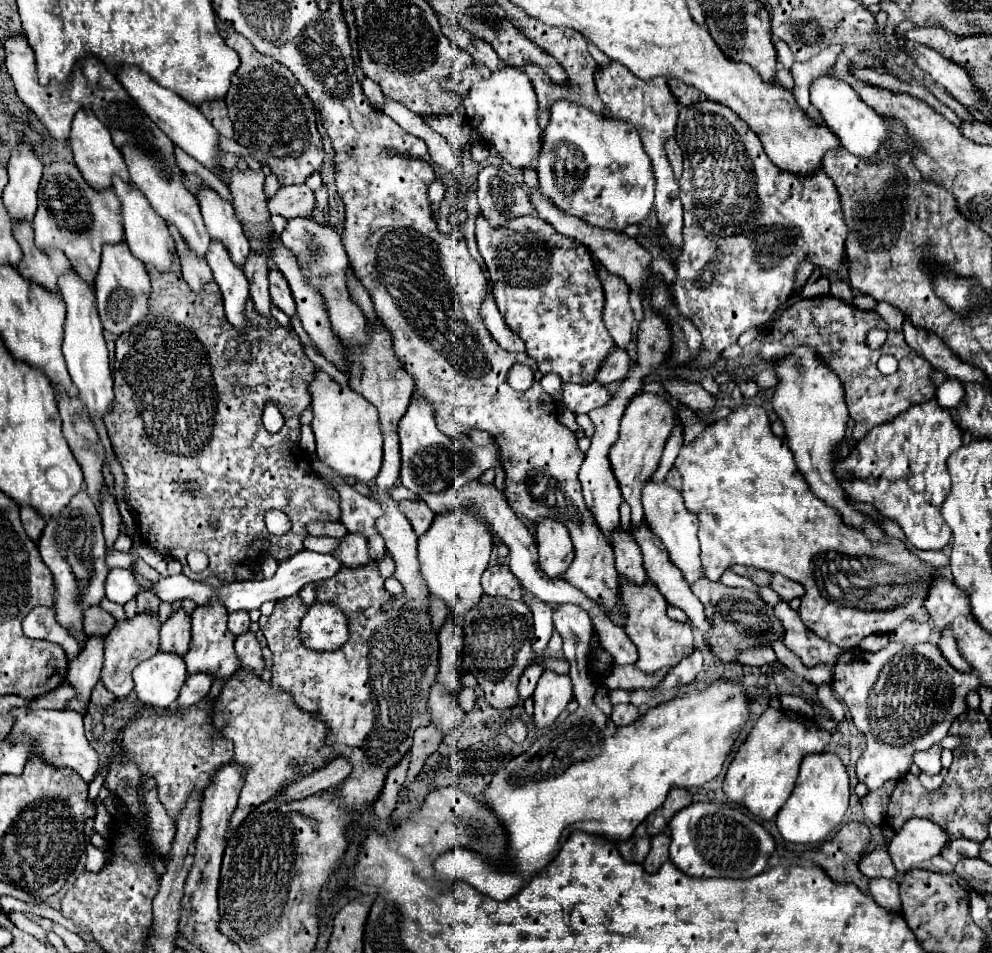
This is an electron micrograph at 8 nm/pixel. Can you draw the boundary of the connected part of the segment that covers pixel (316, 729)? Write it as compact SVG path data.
M240 668L232 674L232 678L228 678L214 710L214 726L234 742L234 760L246 768L238 808L230 820L232 830L240 826L252 808L268 802L286 780L310 774L316 768L326 766L336 756L334 748L326 744L326 736L330 732L328 724L324 724L316 714L298 708L290 692L272 686L270 682L262 682L250 668Z

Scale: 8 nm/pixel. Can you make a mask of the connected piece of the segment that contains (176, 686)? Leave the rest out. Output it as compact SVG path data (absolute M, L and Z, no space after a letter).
M158 652L156 656L140 662L134 670L134 692L142 704L154 704L158 708L170 708L188 672L184 658L172 652Z

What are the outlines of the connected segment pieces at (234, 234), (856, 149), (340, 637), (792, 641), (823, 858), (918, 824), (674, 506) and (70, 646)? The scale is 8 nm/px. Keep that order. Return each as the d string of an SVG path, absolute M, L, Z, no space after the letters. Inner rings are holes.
M204 184L204 190L196 194L200 208L202 208L202 218L204 224L214 240L222 240L224 246L228 248L234 264L242 266L244 260L250 254L250 242L248 236L242 230L240 220L236 218L232 202L220 198L210 186Z
M834 76L816 78L810 84L810 102L822 114L826 128L840 140L840 144L848 152L852 152L860 158L870 158L884 144L886 128L884 128L882 116L878 112L874 112L872 108L868 108L868 104L864 104L864 100L860 100L860 96L856 96L854 88L848 82L838 80Z
M316 602L300 624L302 640L312 650L334 650L348 640L346 616L328 602Z
M778 602L774 604L774 616L782 622L784 626L784 644L790 648L794 654L798 654L804 662L804 666L812 668L820 662L826 664L836 664L836 658L840 656L840 648L836 644L828 644L826 640L818 638L806 624L800 620L798 612L790 608L788 602Z
M862 822L844 824L834 838L824 842L812 852L812 860L828 874L832 882L854 884L862 892L868 892L868 882L860 870L858 862L870 844L870 830Z
M910 818L908 824L904 824L904 828L888 842L888 854L898 870L896 878L902 878L908 870L942 854L948 844L950 836L944 828L924 818Z
M648 478L642 484L642 504L644 504L644 520L652 526L656 536L660 536L660 540L664 542L666 550L670 552L670 560L684 572L684 578L688 580L688 584L696 582L700 578L700 574L704 574L702 564L700 564L698 518L694 512L690 512L684 506L684 498L682 498L680 490L670 486L666 480L654 482L652 478Z
M34 608L24 620L24 634L28 638L40 638L40 640L50 640L66 648L68 660L74 660L80 652L78 640L56 620L56 610L54 608Z

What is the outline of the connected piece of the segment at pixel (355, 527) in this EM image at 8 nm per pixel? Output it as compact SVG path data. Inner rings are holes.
M340 484L336 490L340 494L340 522L348 528L348 532L360 532L366 538L376 534L374 522L380 514L384 514L380 504L376 504L370 496L358 494L348 484Z

